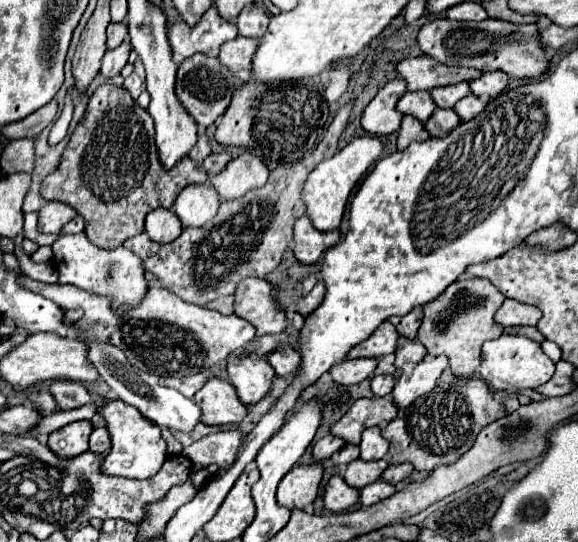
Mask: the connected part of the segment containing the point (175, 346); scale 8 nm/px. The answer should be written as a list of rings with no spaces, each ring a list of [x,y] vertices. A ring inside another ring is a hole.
[[[21,275],[21,281],[27,289],[37,291],[39,295],[55,301],[61,309],[83,309],[83,319],[77,321],[81,329],[93,329],[99,341],[113,341],[137,369],[145,369],[155,377],[189,377],[215,363],[225,361],[229,355],[239,353],[249,341],[255,339],[255,329],[245,319],[237,315],[221,315],[207,307],[191,305],[181,301],[171,291],[151,285],[141,305],[129,309],[129,313],[117,313],[113,309],[113,299],[95,295],[75,285],[49,285],[33,281]]]

